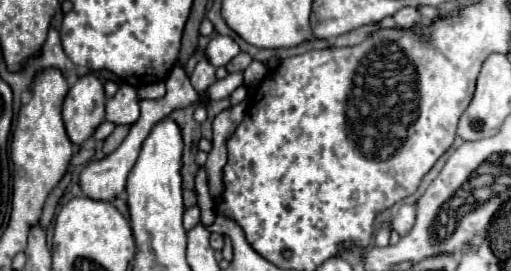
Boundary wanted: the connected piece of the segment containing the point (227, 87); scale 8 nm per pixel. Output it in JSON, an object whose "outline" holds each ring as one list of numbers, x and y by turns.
{"outline":[[234,72,234,74,228,74,224,80,218,80,212,88,208,88,208,96,212,100,220,100,220,98,226,98,230,96,238,86,244,84,244,72]]}

